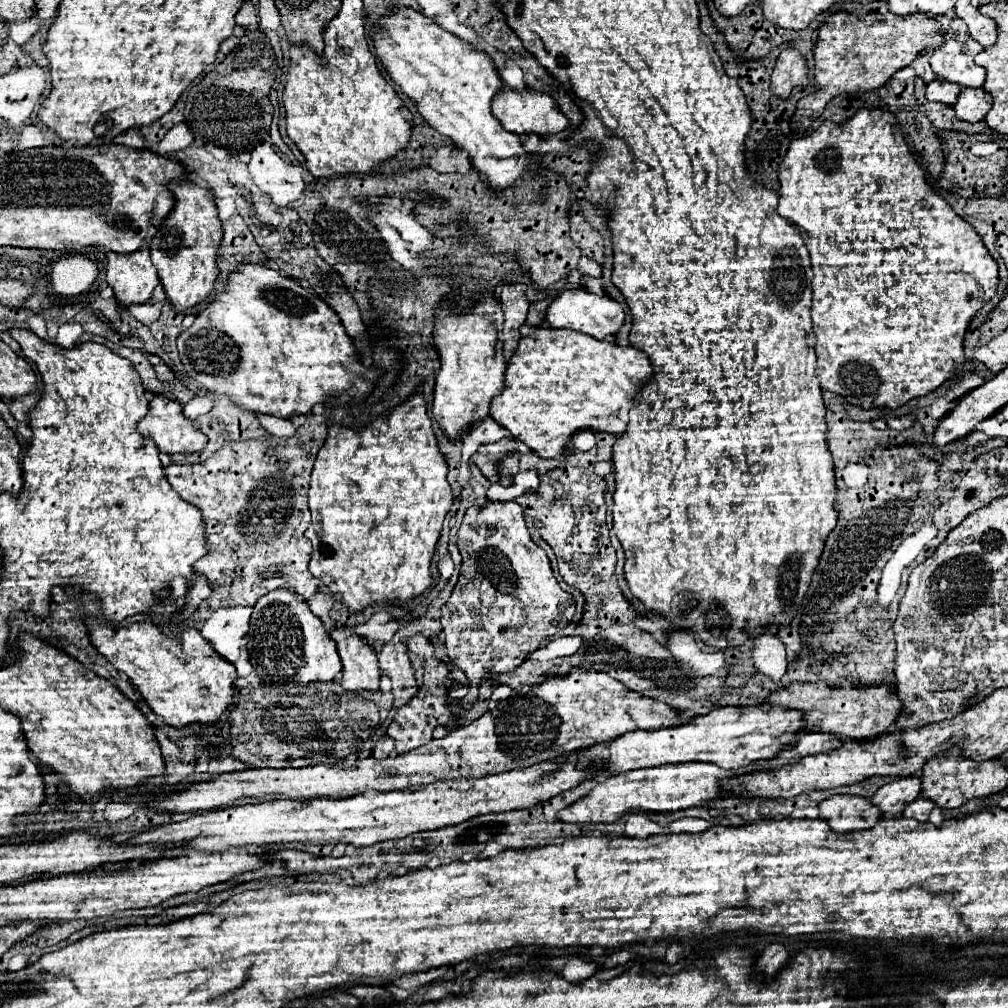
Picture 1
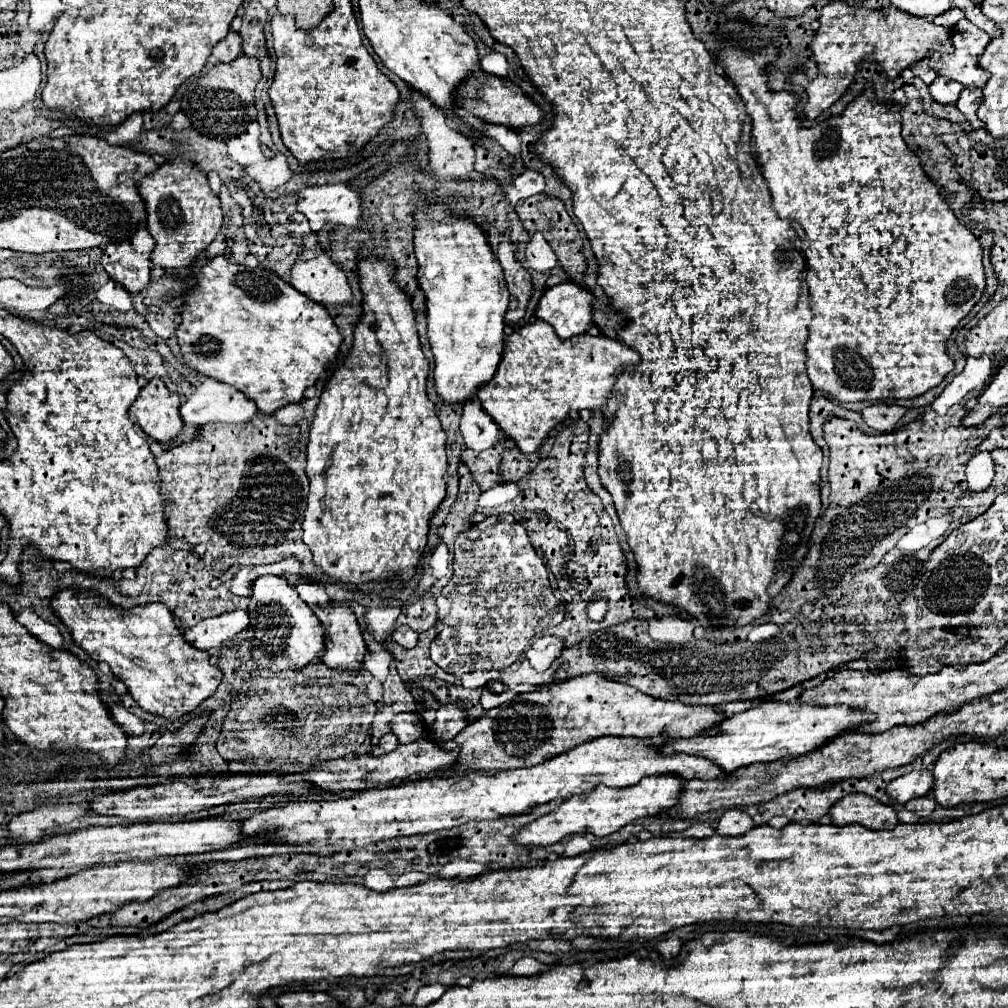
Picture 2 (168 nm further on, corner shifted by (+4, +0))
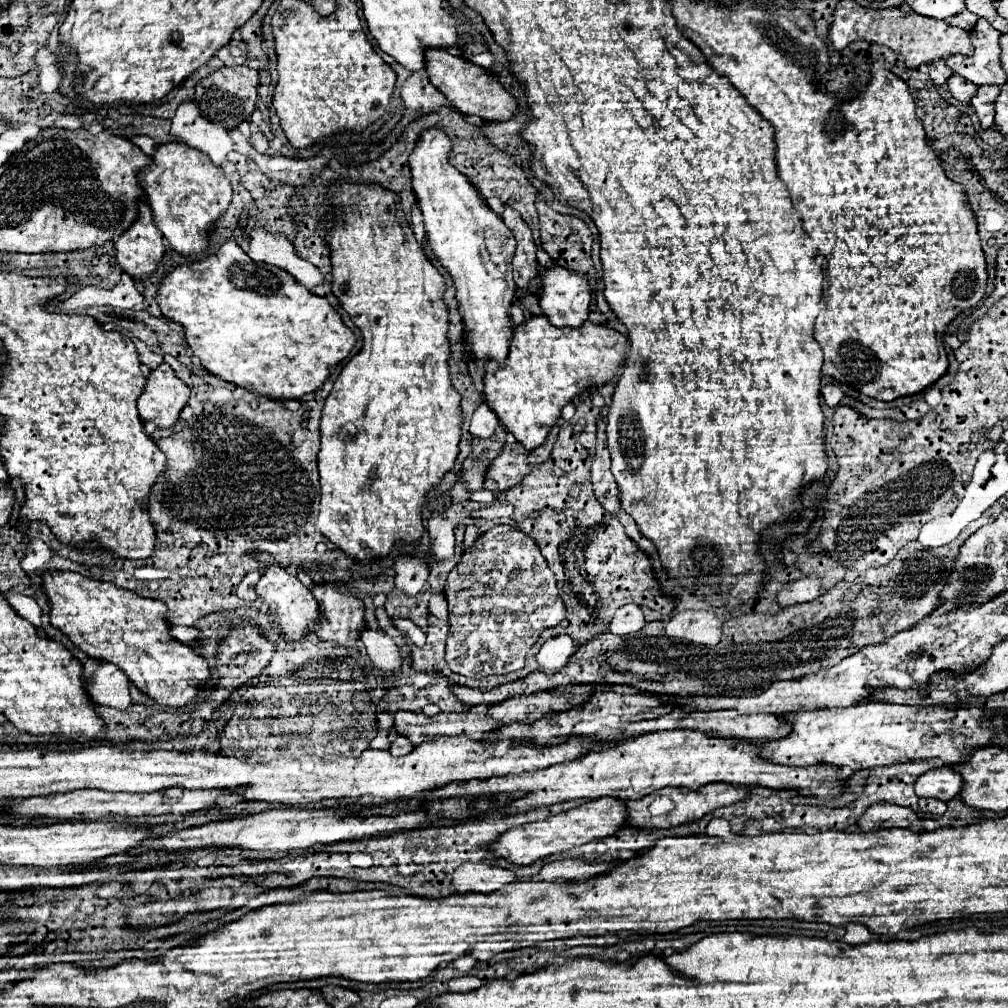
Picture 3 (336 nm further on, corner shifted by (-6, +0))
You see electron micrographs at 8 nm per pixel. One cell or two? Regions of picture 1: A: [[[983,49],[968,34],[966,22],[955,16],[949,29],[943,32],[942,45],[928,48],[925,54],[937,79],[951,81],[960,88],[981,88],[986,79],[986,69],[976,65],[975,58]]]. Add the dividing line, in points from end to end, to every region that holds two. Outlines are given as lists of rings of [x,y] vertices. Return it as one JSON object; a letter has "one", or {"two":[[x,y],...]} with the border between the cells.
{"A":"one"}

